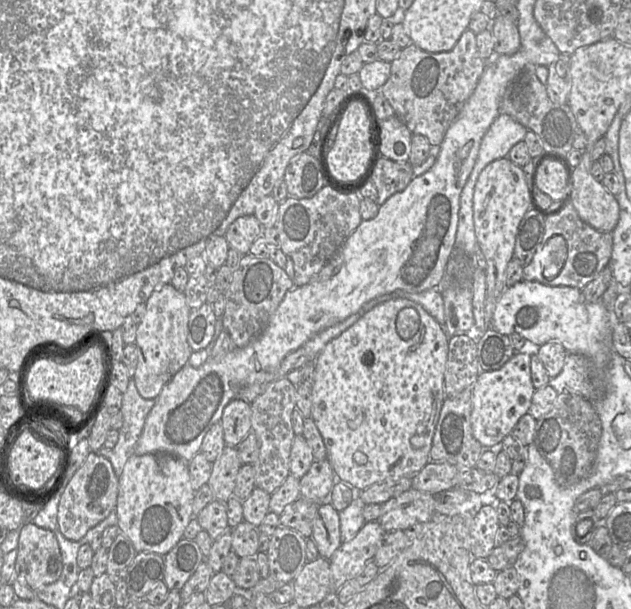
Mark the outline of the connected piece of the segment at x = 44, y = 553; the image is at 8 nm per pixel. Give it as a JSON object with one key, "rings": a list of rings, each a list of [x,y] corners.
{"rings":[[[24,523],[19,529],[16,573],[38,591],[57,581],[63,572],[63,557],[55,532]]]}

